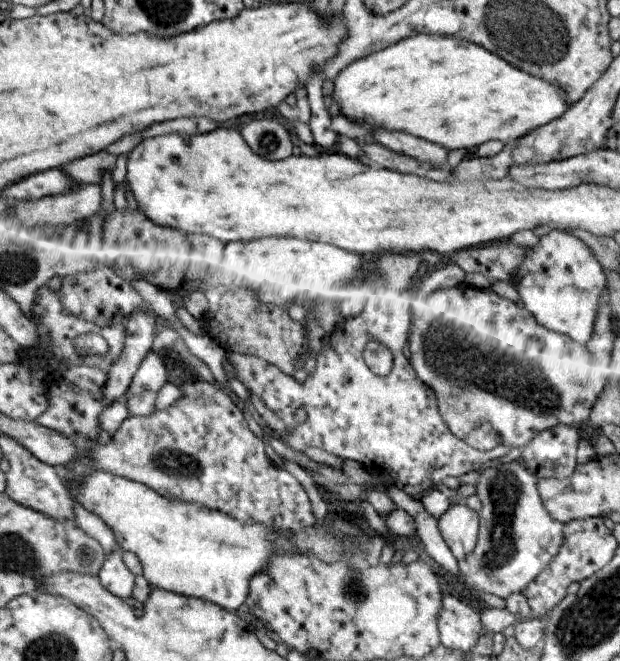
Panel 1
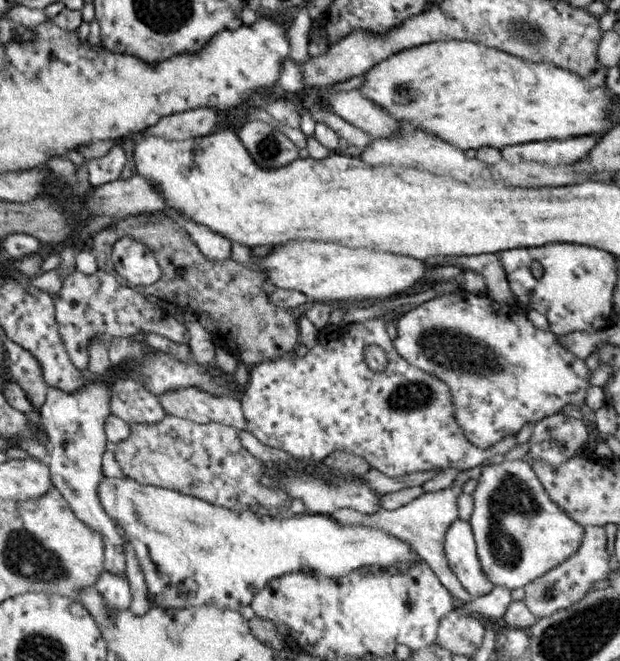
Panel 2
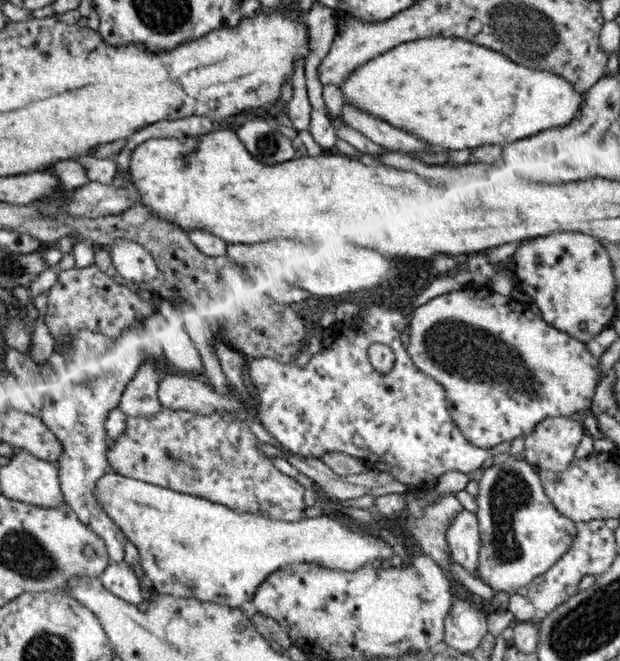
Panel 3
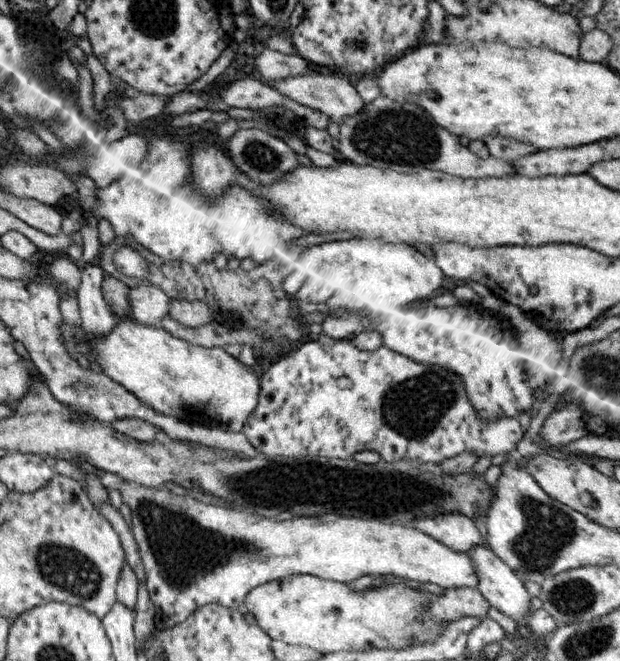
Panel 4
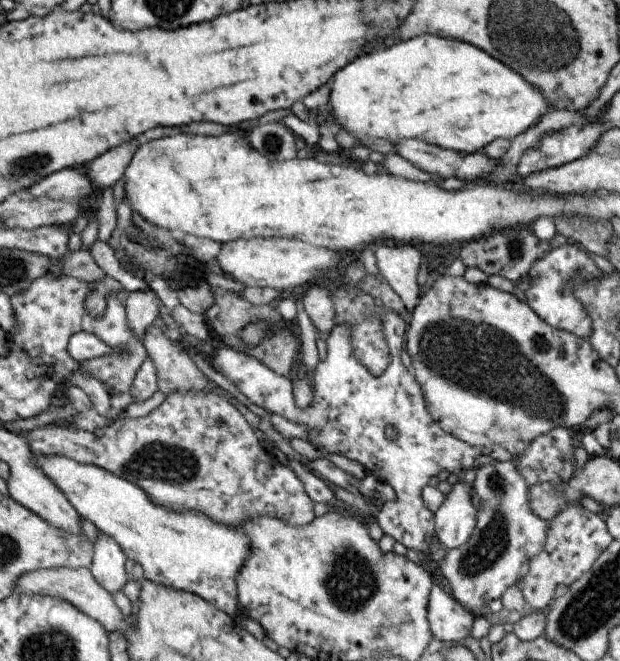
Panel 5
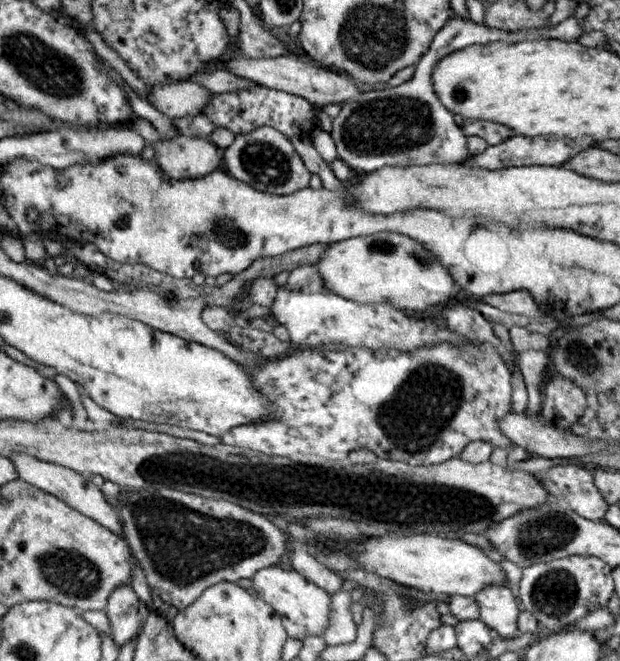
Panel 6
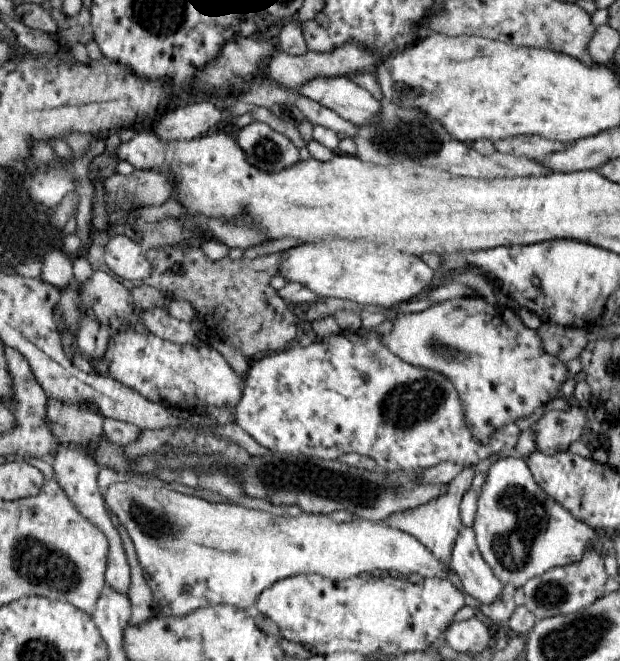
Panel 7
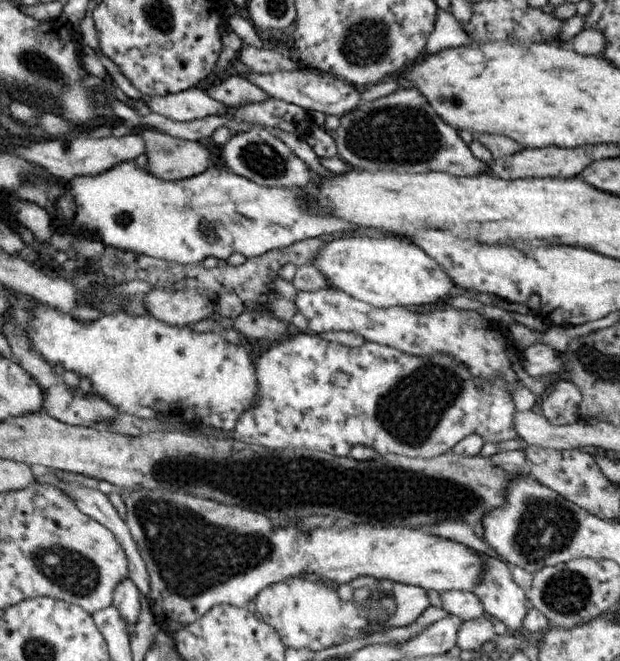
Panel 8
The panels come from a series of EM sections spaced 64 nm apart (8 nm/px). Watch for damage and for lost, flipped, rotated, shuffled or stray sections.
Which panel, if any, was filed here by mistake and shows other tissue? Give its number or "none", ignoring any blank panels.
none

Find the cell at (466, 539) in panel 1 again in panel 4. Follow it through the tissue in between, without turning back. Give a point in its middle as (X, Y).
(498, 584)

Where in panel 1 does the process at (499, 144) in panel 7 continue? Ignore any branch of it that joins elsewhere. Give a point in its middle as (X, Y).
(583, 130)

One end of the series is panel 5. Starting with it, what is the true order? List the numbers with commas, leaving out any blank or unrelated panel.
5, 1, 3, 2, 7, 4, 8, 6

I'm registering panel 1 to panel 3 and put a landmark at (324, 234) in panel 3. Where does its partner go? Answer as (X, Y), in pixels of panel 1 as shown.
(324, 229)

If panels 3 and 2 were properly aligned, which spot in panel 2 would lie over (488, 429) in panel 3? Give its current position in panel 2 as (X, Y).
(484, 430)

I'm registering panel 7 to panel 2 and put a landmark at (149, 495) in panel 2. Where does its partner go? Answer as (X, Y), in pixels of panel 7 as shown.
(148, 496)

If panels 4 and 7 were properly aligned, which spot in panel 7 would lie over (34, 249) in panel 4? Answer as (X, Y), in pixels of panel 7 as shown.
(24, 248)

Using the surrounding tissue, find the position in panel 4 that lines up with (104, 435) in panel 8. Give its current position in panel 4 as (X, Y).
(115, 431)

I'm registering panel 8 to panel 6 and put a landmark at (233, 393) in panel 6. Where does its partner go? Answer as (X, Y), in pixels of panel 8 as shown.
(244, 383)

